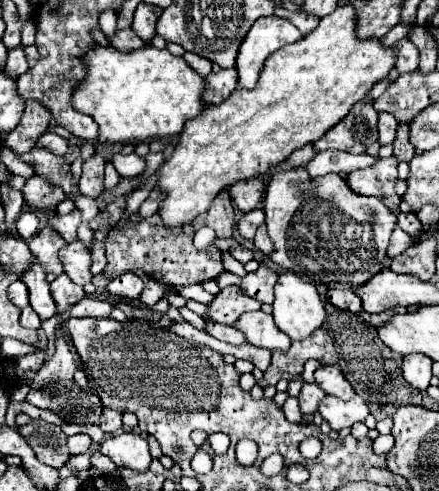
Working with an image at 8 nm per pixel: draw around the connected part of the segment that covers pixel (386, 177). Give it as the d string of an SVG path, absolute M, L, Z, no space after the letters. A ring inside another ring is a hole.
M394 155L388 159L378 159L372 167L350 173L348 185L356 193L378 197L388 209L394 211L402 203L402 197L394 189L398 181L396 167L398 167L398 159Z

